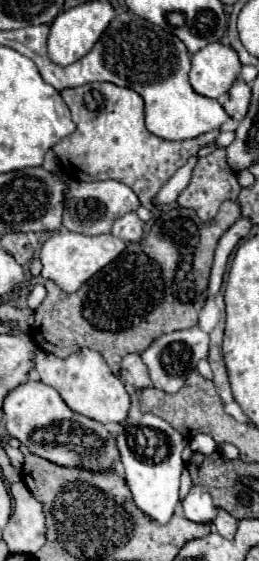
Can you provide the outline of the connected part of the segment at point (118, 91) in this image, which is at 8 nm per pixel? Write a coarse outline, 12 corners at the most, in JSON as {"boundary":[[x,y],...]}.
{"boundary":[[90,82],[64,90],[76,130],[54,144],[76,180],[118,180],[152,210],[218,130],[170,142],[144,100]]}

